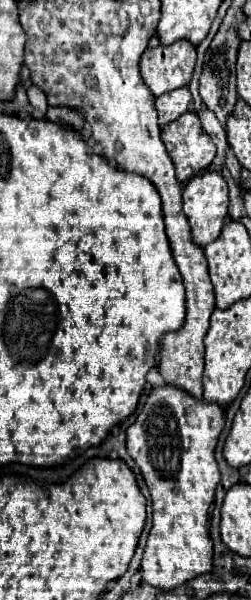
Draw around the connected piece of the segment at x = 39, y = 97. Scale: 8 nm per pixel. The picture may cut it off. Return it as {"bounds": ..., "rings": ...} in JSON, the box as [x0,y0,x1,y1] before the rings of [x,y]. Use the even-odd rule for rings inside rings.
{"bounds":[27,85,49,114],"rings":[[[35,85],[27,89],[29,103],[40,113],[45,114],[49,108],[45,93]]]}

